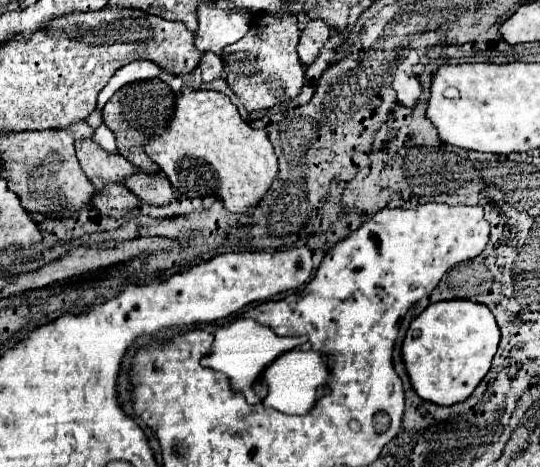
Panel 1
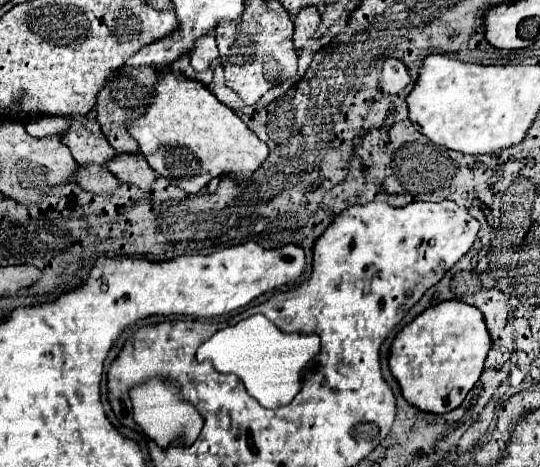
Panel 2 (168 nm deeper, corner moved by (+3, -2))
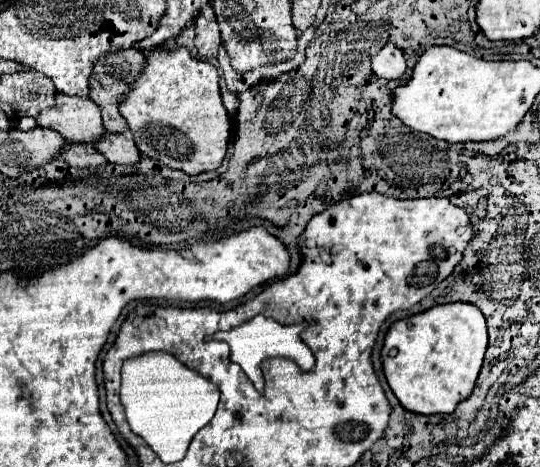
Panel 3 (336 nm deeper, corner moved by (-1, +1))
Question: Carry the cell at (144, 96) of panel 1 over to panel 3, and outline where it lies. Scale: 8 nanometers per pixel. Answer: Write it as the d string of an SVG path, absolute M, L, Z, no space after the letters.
M139 49L107 51L95 61L93 73L91 73L91 79L89 79L89 97L101 109L101 117L103 117L103 125L105 125L107 133L129 133L129 127L127 127L127 123L123 121L123 117L119 115L119 109L117 109L119 107L119 95L125 95L127 89L133 87L133 81L141 73L143 65L145 65L145 57Z

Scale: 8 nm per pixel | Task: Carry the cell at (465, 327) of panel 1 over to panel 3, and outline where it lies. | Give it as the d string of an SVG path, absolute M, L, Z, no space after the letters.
M471 303L435 305L419 315L395 321L381 349L385 379L399 403L417 415L453 413L465 401L479 375L487 347L487 325Z

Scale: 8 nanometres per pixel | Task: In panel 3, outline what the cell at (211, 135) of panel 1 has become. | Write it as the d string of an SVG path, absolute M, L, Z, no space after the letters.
M185 47L147 51L145 67L141 75L135 79L133 89L121 97L119 113L125 117L131 129L137 149L143 155L171 169L181 169L187 175L197 175L203 171L217 169L225 159L231 125L229 125L229 115L219 93L219 73L211 63L201 61L199 57L193 57L191 51Z

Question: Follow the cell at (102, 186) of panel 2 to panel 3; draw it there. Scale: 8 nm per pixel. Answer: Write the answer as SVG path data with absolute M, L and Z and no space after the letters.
M71 145L61 153L61 159L71 167L97 167L105 165L105 157L93 145Z

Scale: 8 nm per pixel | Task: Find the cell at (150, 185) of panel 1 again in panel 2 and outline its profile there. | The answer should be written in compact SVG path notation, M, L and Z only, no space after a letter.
M117 154L115 160L111 160L107 164L109 172L115 174L115 178L119 182L137 186L141 190L151 190L155 184L155 170L147 164L147 160L143 160L143 156L137 154Z

